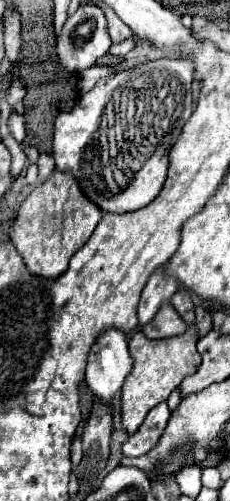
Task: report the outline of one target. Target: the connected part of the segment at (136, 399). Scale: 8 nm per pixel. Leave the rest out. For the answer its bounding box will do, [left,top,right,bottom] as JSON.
[121,325,201,435]

